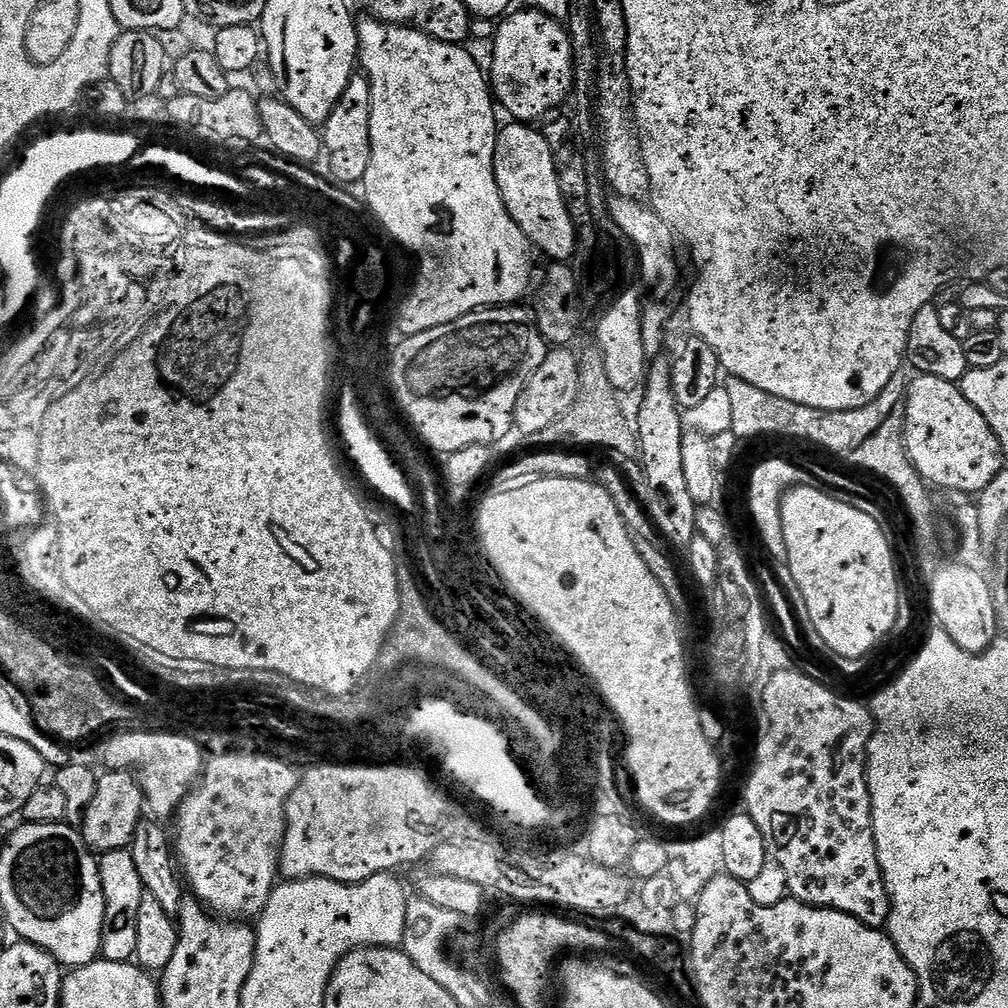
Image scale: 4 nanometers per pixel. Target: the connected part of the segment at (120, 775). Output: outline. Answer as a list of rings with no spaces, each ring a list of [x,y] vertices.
[[[108,770],[97,779],[94,798],[90,798],[88,809],[82,817],[84,825],[79,825],[78,831],[84,838],[84,845],[91,848],[93,853],[127,849],[145,812],[144,791],[140,789],[140,782],[135,775],[128,770]]]

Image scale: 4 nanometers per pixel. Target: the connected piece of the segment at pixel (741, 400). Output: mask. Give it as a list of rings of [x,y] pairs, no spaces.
[[[728,376],[723,381],[723,388],[731,401],[731,432],[737,441],[752,440],[755,436],[793,436],[796,440],[808,439],[812,446],[824,440],[824,432],[840,432],[840,411],[824,412],[814,407],[801,406],[798,402],[786,402],[786,398],[774,398],[774,394],[766,394],[766,390],[758,390],[758,386],[750,386],[750,382],[742,382],[742,378]]]

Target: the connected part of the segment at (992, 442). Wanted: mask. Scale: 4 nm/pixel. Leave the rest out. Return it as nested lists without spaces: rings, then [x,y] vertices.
[[[917,375],[909,383],[904,402],[904,446],[923,481],[944,492],[960,490],[979,494],[983,488],[990,486],[990,481],[1005,467],[1006,458],[986,418],[982,418],[982,414],[966,402],[953,381]]]

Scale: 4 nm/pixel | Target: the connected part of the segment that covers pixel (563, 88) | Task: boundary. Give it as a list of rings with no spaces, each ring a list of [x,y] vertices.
[[[513,11],[507,18],[501,19],[490,44],[492,47],[490,89],[495,103],[508,110],[516,122],[536,122],[532,120],[540,119],[543,121],[553,115],[551,112],[555,108],[563,109],[573,95],[572,48],[567,27],[557,19],[544,15],[543,12],[527,11]]]

